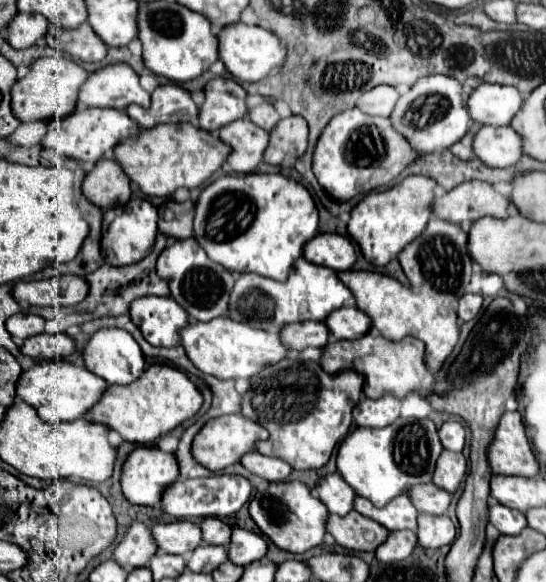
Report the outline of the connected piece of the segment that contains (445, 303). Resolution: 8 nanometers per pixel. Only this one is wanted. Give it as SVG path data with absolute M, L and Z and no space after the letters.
M430 219L422 235L416 237L412 245L408 245L398 255L398 259L406 277L410 279L410 287L404 287L396 279L372 271L346 271L338 275L344 279L344 285L352 289L356 307L372 317L372 325L382 337L396 343L404 337L416 337L424 341L428 369L440 371L460 339L456 307L472 279L474 263L468 253L468 235L456 223Z

